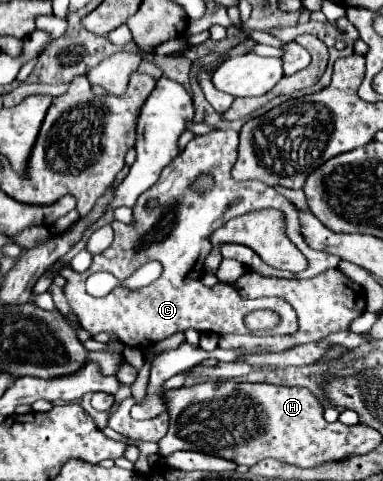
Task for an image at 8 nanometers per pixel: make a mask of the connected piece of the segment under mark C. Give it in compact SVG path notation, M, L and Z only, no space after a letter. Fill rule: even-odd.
M218 129L202 137L194 137L186 149L172 161L172 165L164 167L164 173L160 175L160 181L152 185L146 193L142 193L134 207L134 225L124 225L120 221L114 221L114 241L112 245L94 257L92 267L86 273L74 273L70 267L62 269L62 277L68 279L68 285L64 287L64 293L68 301L74 305L74 313L80 321L80 325L90 333L90 337L106 331L120 335L120 341L130 347L146 349L178 331L195 329L198 333L248 333L250 329L244 325L244 317L258 309L270 309L278 313L280 323L272 329L278 333L294 333L298 329L296 313L292 307L281 298L264 297L264 299L244 299L236 293L232 285L214 285L204 287L200 283L202 277L202 263L204 257L212 251L210 235L228 223L234 217L246 215L250 211L260 209L278 209L286 217L286 235L290 235L290 241L304 253L308 259L308 271L304 273L290 273L280 271L274 267L268 267L252 249L244 245L232 245L224 243L220 245L220 253L224 259L236 259L244 267L248 267L254 273L270 275L270 277L286 277L286 279L310 279L316 277L328 269L336 269L340 259L332 257L328 253L316 253L314 249L308 249L304 245L304 237L300 237L300 221L296 221L296 209L294 205L282 197L274 187L262 183L262 181L236 181L232 179L230 171L236 163L238 155L238 131L234 129ZM200 175L210 175L214 185L210 189L198 189L194 187L196 179ZM150 199L156 199L154 209L146 209L146 203ZM148 261L160 261L164 271L158 281L150 283L148 287L130 291L124 287L116 287L102 299L94 299L86 293L86 279L88 275L96 271L108 271L116 279L130 277L138 267L146 265Z

